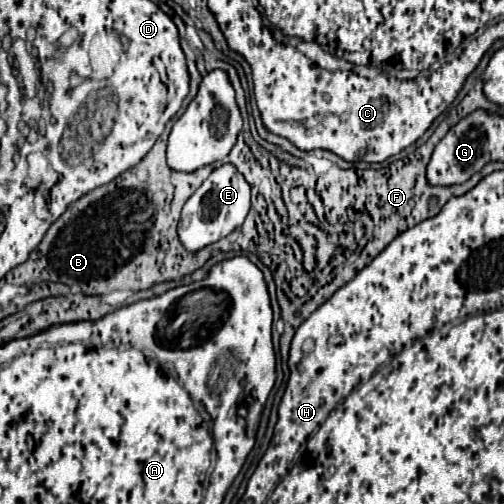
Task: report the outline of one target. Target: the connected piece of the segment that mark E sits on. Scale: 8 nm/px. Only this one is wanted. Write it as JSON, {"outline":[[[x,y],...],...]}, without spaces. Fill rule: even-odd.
{"outline":[[[217,163],[213,173],[203,181],[203,185],[187,199],[181,221],[179,221],[179,239],[187,251],[195,253],[221,237],[237,229],[251,209],[251,185],[237,171],[233,163]]]}

